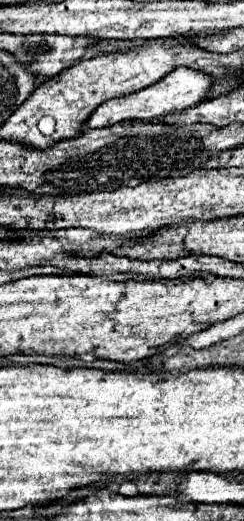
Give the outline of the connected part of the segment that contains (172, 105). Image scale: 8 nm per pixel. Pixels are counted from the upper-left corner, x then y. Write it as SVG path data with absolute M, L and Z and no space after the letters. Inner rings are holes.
M178 67L174 71L170 71L164 79L160 79L158 83L146 87L146 89L140 89L136 93L130 93L126 97L118 97L118 99L112 99L112 101L106 101L104 105L100 105L92 117L88 119L86 127L90 129L98 129L98 127L110 127L114 123L120 123L120 121L152 121L156 117L162 117L166 113L176 113L176 111L184 111L184 109L190 109L194 105L198 105L200 101L206 99L206 93L210 91L214 79L202 71L196 71L196 69L190 69L190 67Z

